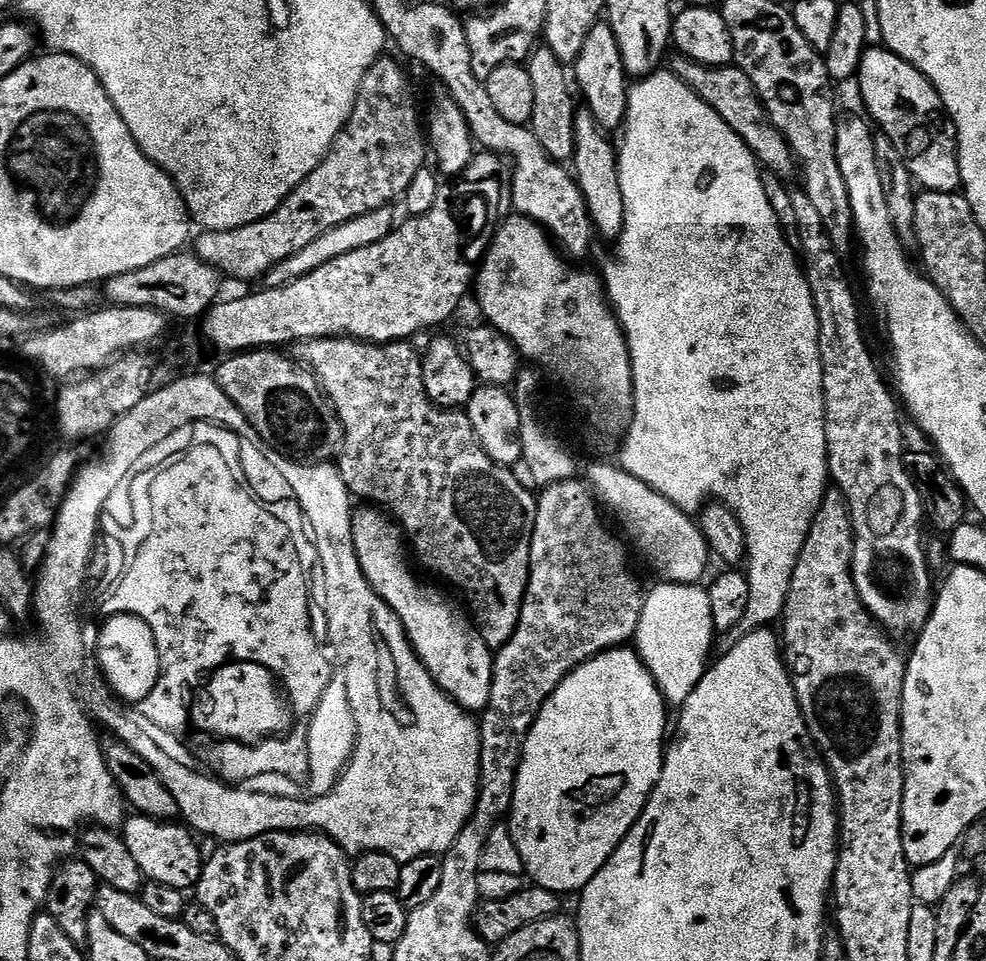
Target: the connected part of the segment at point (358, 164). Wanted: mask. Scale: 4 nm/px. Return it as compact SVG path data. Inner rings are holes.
M378 58L374 62L374 66L370 66L370 70L366 74L366 78L360 87L358 98L352 106L350 118L346 122L346 126L342 126L342 130L334 138L332 148L324 155L324 161L322 161L309 176L305 176L302 183L278 206L278 210L276 212L271 212L269 216L262 218L258 222L247 224L246 226L235 228L234 230L226 230L225 232L201 231L199 233L201 236L198 237L199 235L197 235L195 237L195 240L197 239L196 248L194 247L195 255L199 256L201 260L206 261L208 264L215 266L217 269L223 270L225 273L228 271L236 280L259 281L271 268L278 266L278 264L286 258L290 258L290 254L298 254L298 250L303 250L305 246L310 246L310 242L314 242L314 238L322 238L322 234L326 234L326 230L342 226L354 218L364 216L368 212L373 212L379 208L387 208L395 205L395 200L397 203L397 201L403 197L404 191L410 186L410 182L414 182L414 174L418 174L418 170L425 167L426 160L424 160L424 155L426 157L429 155L430 148L426 143L426 128L422 123L422 108L420 112L420 104L416 101L416 88L412 85L411 78L404 73L404 68L399 64L399 62L401 63L399 59L396 59L397 61L384 59L385 58Z

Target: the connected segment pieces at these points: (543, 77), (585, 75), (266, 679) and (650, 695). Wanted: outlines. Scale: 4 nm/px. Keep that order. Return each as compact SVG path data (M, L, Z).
M546 46L537 47L528 57L526 67L530 74L530 82L534 86L534 114L530 125L534 138L542 142L542 150L552 160L557 162L571 161L576 143L574 142L574 122L578 111L578 104L572 101L574 88L570 83L569 69Z
M607 22L595 24L590 34L586 34L586 46L582 46L582 54L578 56L574 65L574 84L579 95L580 92L584 95L583 103L594 114L601 128L623 129L624 121L628 119L630 77L622 62L618 38L614 38L614 30Z
M231 661L211 673L209 680L199 689L191 704L191 723L196 730L214 734L222 740L259 743L278 735L276 733L287 726L290 717L287 705L279 692L275 676L265 667L257 663Z
M628 646L610 648L606 652L601 652L599 656L595 656L593 660L578 665L548 695L548 701L542 706L542 710L533 722L530 734L524 743L524 753L520 756L520 769L514 786L512 811L506 820L508 832L512 835L512 844L516 847L516 852L520 855L525 870L528 871L528 874L526 873L527 879L532 879L529 881L535 887L545 888L557 894L565 894L564 892L576 894L592 881L594 874L598 874L598 870L602 870L602 866L606 866L606 862L614 854L614 850L618 850L618 846L624 841L626 834L630 834L630 830L638 822L638 818L648 801L648 795L654 790L654 786L662 774L666 737L670 732L668 711L670 708L660 692L660 687L654 682L652 675L648 673L648 668L641 662L640 655Z

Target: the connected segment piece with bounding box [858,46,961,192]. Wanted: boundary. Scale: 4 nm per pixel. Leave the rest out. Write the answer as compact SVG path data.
M883 46L869 47L864 53L858 73L860 96L868 107L867 115L874 121L875 127L898 146L906 160L906 170L910 170L913 181L921 189L930 192L955 192L961 187L960 160L956 157L956 128L948 113L942 110L938 90L920 71L901 56L896 56Z

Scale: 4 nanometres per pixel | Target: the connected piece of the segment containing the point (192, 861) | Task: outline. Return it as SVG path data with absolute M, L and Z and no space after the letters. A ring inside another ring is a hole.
M132 814L122 825L122 835L126 842L126 850L130 850L134 862L138 862L145 881L181 890L195 889L200 880L202 855L200 856L200 848L196 845L197 837L183 823Z

